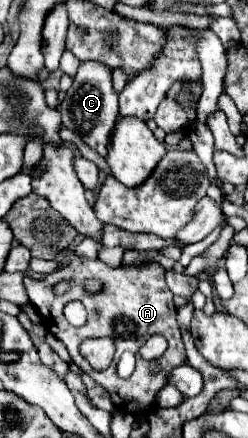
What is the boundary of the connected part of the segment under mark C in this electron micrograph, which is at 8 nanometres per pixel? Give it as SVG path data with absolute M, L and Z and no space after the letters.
M98 62L80 64L80 70L72 82L72 88L66 92L66 98L58 106L58 112L62 114L64 128L72 130L76 136L84 140L84 144L88 144L92 150L96 150L104 158L110 142L110 134L118 118L118 94L112 90L112 70Z

